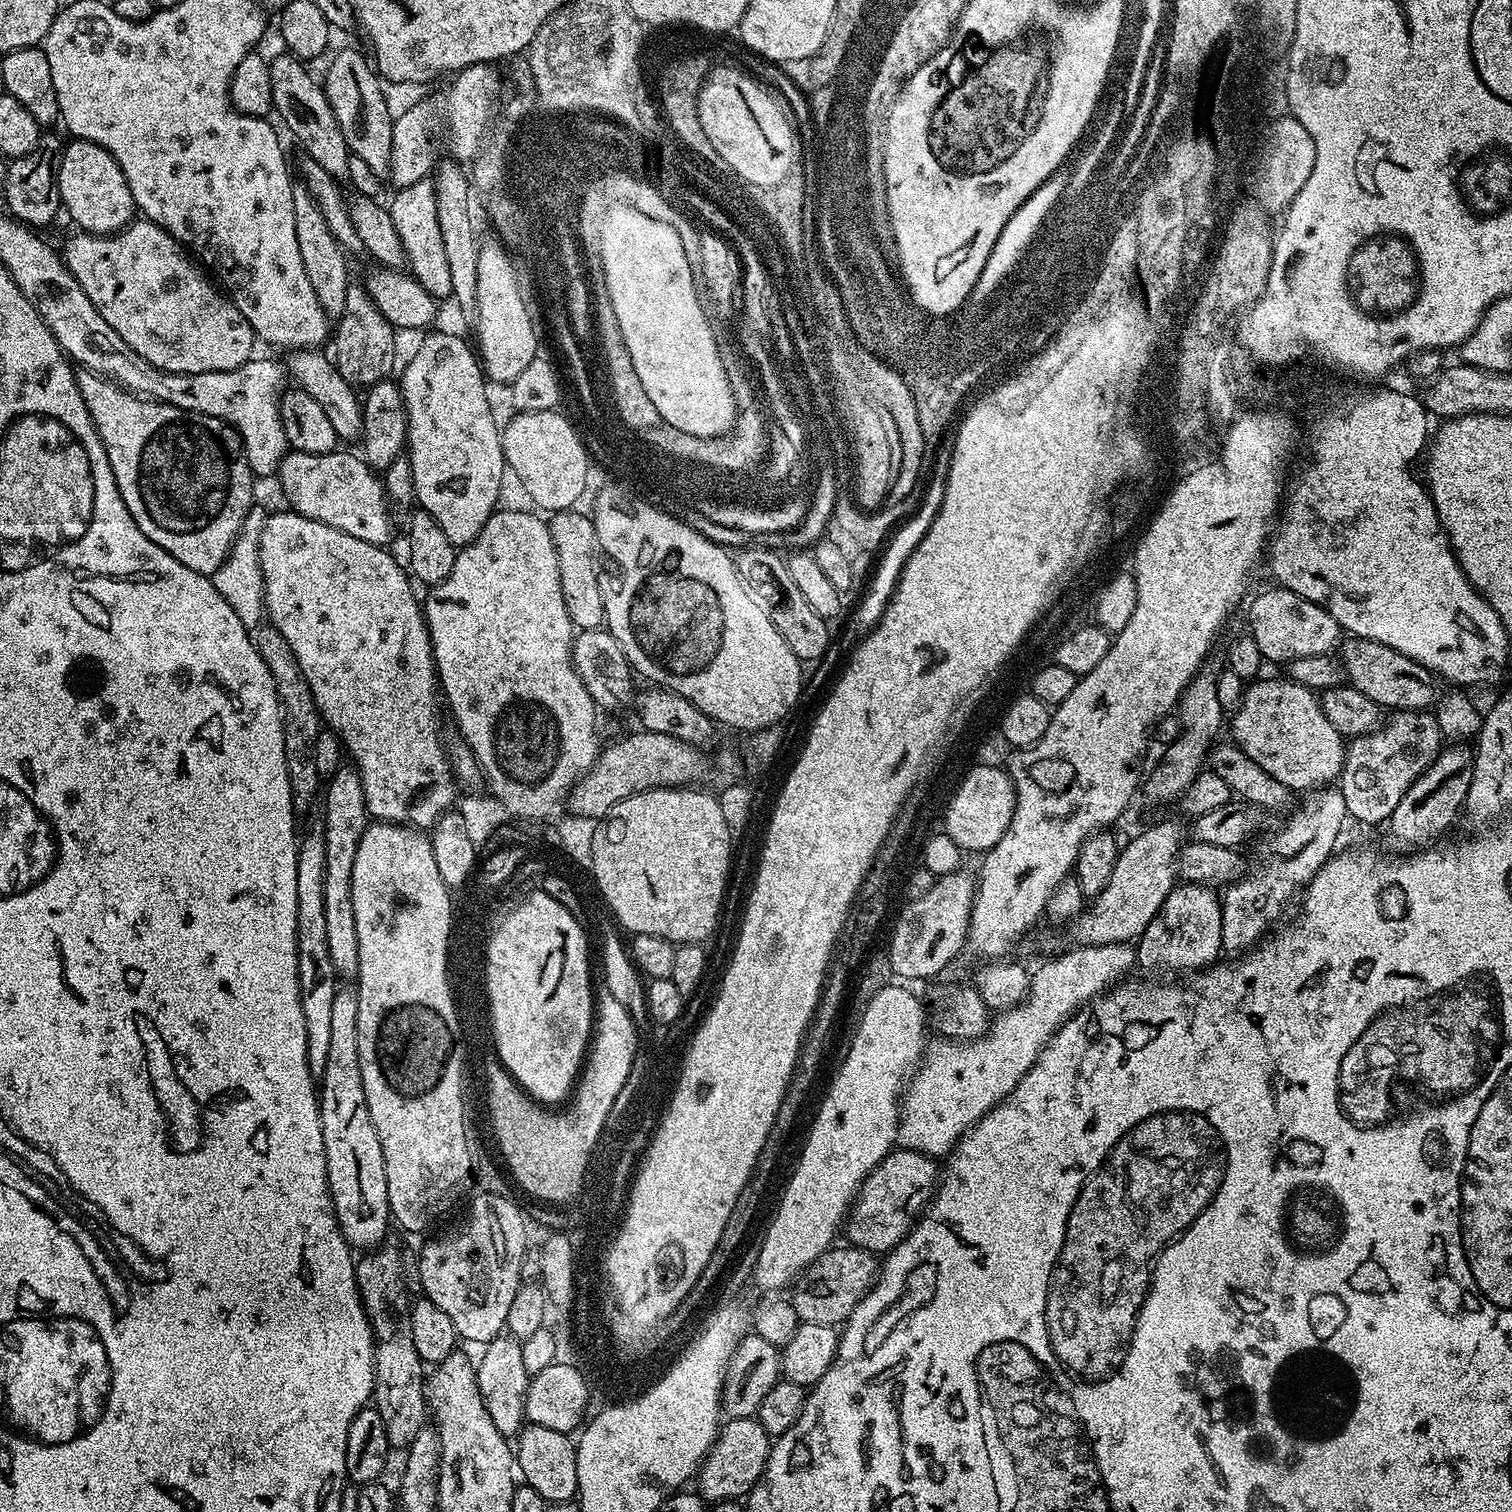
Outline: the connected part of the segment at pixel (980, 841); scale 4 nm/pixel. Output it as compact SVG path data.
M992 764L972 766L967 775L967 783L960 787L960 795L952 803L952 812L948 812L948 836L965 853L983 854L993 848L1008 832L1010 818L1016 809L1016 791L1007 771L1003 767L995 768Z

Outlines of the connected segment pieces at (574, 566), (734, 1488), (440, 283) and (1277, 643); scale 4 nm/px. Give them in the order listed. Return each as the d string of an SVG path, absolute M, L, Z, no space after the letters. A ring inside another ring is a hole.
M565 510L551 513L548 529L554 542L554 550L558 554L558 574L562 586L562 598L566 602L566 610L570 614L573 625L577 629L599 628L605 623L604 598L605 589L600 589L600 576L596 573L596 552L598 556L598 545L596 542L596 527L592 525L591 515L584 516L577 510Z
M747 1416L737 1420L728 1418L721 1423L716 1441L712 1443L712 1449L704 1457L698 1469L698 1492L705 1501L735 1500L747 1497L764 1475L764 1467L768 1461L770 1451L770 1437L766 1430L762 1430L760 1421Z
M425 178L414 182L414 186L406 186L395 193L390 211L394 230L398 230L398 238L402 242L404 259L410 269L410 275L417 280L431 296L446 298L452 296L449 263L446 262L446 251L442 242L436 213L436 189L431 179Z
M1271 586L1260 592L1248 608L1248 620L1252 623L1250 635L1258 642L1258 650L1265 661L1287 666L1298 658L1327 656L1341 643L1340 623L1325 610L1322 604L1315 604L1288 588Z

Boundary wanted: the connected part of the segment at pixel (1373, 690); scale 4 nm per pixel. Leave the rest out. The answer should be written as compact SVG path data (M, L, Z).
M1359 638L1345 639L1339 652L1347 683L1362 690L1362 694L1366 694L1366 698L1380 705L1381 709L1428 710L1433 707L1438 696L1438 689L1432 685L1433 673L1422 667L1414 658L1398 654L1398 650L1390 646Z

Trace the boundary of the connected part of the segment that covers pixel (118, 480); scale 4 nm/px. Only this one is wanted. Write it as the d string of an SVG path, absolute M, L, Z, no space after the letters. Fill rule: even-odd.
M87 370L76 372L76 385L106 450L118 494L122 494L126 510L130 510L134 522L138 522L138 530L142 530L150 542L162 546L166 554L178 558L182 566L190 566L190 570L211 577L228 556L242 522L253 505L254 473L248 465L244 442L236 429L231 428L225 420L137 396L121 388L116 381Z

